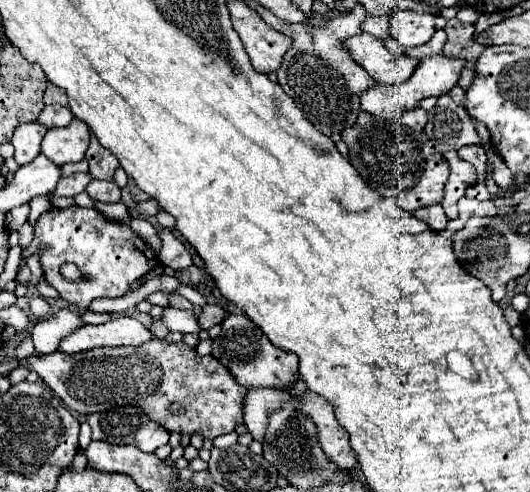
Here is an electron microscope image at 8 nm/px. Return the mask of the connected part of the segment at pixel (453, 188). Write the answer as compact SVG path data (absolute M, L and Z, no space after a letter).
M446 153L444 159L450 163L450 179L444 187L444 201L442 201L442 207L446 211L448 217L458 217L458 211L456 211L456 201L464 195L466 187L474 185L474 167L470 167L470 163L462 161L456 157L456 153Z

